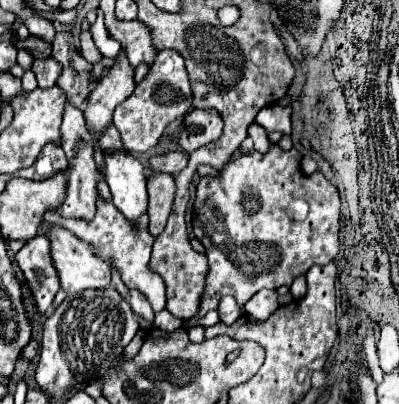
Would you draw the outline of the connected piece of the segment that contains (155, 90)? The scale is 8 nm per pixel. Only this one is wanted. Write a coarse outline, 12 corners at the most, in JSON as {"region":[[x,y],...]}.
{"region":[[158,53],[114,111],[130,153],[194,111],[184,57]]}

